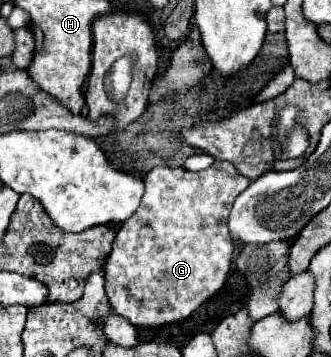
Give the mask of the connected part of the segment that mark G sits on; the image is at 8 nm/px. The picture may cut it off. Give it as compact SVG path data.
M214 161L214 165L210 165L210 169L204 169L204 171L198 171L198 173L182 169L182 167L178 167L178 169L172 169L172 167L154 167L152 171L146 173L144 183L146 183L146 191L144 191L142 203L136 209L136 213L128 221L122 223L120 231L116 233L112 253L106 259L106 265L104 265L104 289L106 289L106 295L108 295L110 307L112 307L112 311L116 315L126 317L132 325L138 325L138 327L160 327L160 325L176 323L176 321L182 321L182 319L190 317L208 297L212 297L216 291L222 289L222 285L224 285L224 281L228 277L228 271L230 271L232 253L234 253L234 243L232 243L230 229L228 229L228 215L230 215L234 199L250 185L250 179L240 175L232 163L228 163L228 161Z

